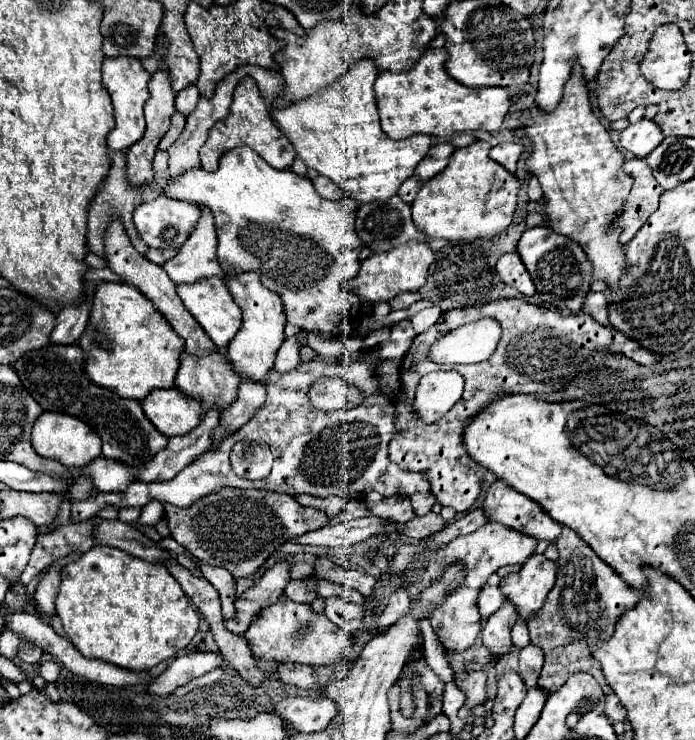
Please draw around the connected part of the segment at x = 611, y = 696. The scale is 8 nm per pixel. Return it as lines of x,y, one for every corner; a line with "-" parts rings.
608,687
604,693
606,693
606,715
608,715
612,721
624,721
624,719
626,719
626,711
624,711
624,707
620,705
616,693
614,693
610,687

